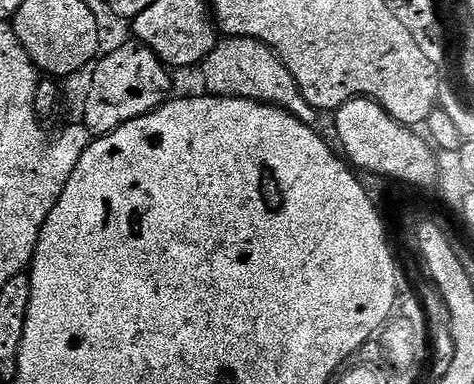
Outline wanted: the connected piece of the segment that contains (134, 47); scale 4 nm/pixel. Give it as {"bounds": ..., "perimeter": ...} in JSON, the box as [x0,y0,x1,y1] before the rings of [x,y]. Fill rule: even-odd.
{"bounds":[82,43,172,137],"perimeter":[[[131,43],[114,49],[109,56],[101,55],[91,69],[92,85],[84,100],[82,124],[93,137],[108,136],[126,122],[150,114],[169,99],[168,91],[172,88],[169,69],[145,44]]]}

